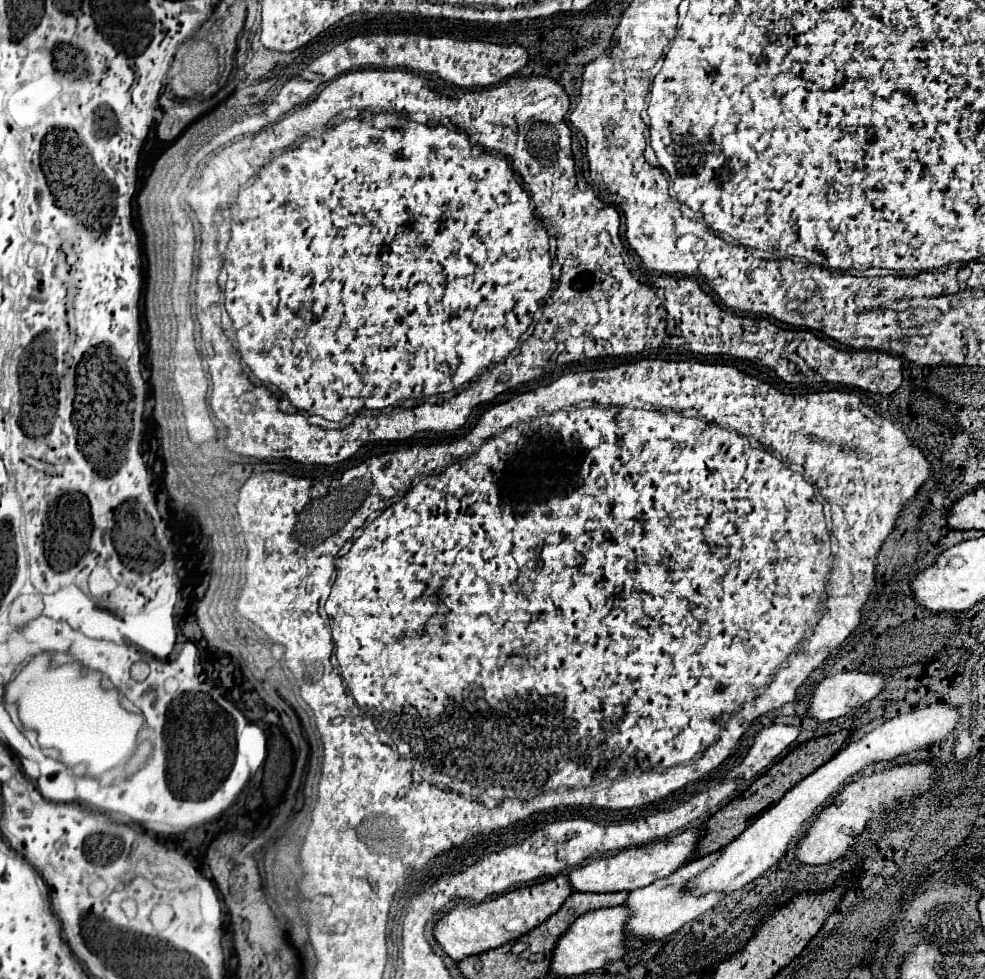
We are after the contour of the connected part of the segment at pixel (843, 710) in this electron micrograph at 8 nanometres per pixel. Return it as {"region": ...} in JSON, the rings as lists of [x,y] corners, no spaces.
{"region":[[[844,671],[834,677],[826,677],[814,691],[808,715],[820,721],[838,719],[872,701],[884,687],[884,673]]]}

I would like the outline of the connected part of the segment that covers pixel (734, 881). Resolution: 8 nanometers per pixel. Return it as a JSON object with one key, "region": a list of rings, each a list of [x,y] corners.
{"region":[[[934,703],[934,705],[926,705],[922,709],[898,715],[898,717],[882,723],[874,731],[866,733],[860,741],[850,743],[846,749],[838,751],[834,755],[834,759],[830,759],[826,765],[816,769],[806,779],[802,779],[776,805],[766,809],[736,841],[732,841],[724,849],[722,857],[712,867],[708,867],[704,873],[700,873],[696,879],[692,879],[688,883],[688,889],[696,895],[710,893],[710,891],[730,893],[730,891],[736,891],[736,889],[744,887],[746,883],[754,881],[756,877],[760,877],[764,871],[768,871],[772,865],[776,865],[786,855],[786,847],[796,837],[802,835],[802,827],[822,807],[832,803],[832,799],[840,793],[840,789],[844,789],[844,785],[850,783],[850,777],[858,775],[868,765],[874,765],[880,761],[892,761],[900,755],[944,743],[956,731],[960,719],[962,719],[960,707],[954,707],[950,703]]]}

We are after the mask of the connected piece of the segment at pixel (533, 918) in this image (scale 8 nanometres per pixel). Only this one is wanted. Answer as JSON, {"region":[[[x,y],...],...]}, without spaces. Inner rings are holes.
{"region":[[[558,875],[544,883],[508,891],[496,899],[482,901],[480,905],[458,905],[436,923],[434,937],[452,959],[464,961],[488,949],[498,949],[500,945],[506,945],[516,937],[532,931],[536,925],[542,925],[564,905],[572,891],[574,889],[568,881],[568,875]]]}

